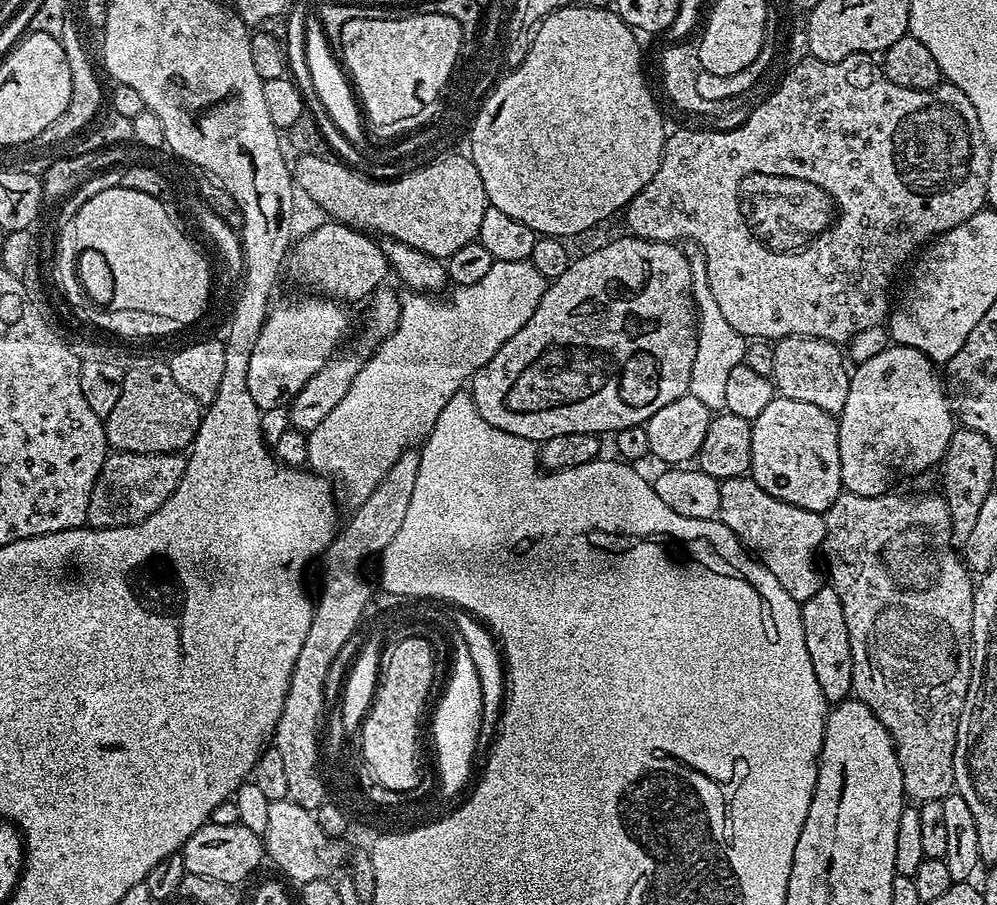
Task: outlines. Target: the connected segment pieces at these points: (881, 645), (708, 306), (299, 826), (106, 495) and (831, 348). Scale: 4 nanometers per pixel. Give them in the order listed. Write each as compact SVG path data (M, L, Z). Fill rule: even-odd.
M841 491L840 497L828 507L827 512L823 513L824 518L824 543L823 551L828 551L828 568L826 564L826 572L830 577L830 587L836 591L838 598L842 598L842 606L846 614L846 630L850 634L850 654L852 655L852 690L855 699L861 700L866 706L870 706L870 710L878 718L878 722L882 722L882 726L888 728L889 734L892 736L892 743L896 746L896 757L902 766L902 782L904 783L904 794L909 801L923 802L926 800L944 800L946 797L953 795L956 779L954 778L954 746L956 745L956 735L958 734L958 718L962 706L966 702L966 690L970 686L970 678L972 677L972 594L974 591L974 580L967 568L959 551L952 549L954 545L954 537L952 534L952 519L948 513L948 507L944 501L943 495L936 496L892 496L893 494L885 494L882 496L859 496L853 492Z
M685 239L682 247L690 262L692 301L697 310L697 338L694 367L691 370L689 395L692 395L713 412L725 409L727 378L735 366L743 363L747 339L734 330L722 315L718 302L711 293L706 271L706 254L694 241Z
M290 799L271 801L262 839L267 859L272 859L297 885L331 877L332 868L344 860L341 841L324 833L322 826L318 826L315 812L306 811Z
M113 451L104 459L102 470L94 482L94 490L90 490L87 525L96 529L121 528L144 521L161 508L170 494L174 494L185 470L185 457L174 452L138 454Z
M787 336L775 341L772 349L774 370L770 379L779 395L794 398L798 402L810 402L810 406L818 406L818 410L833 414L839 414L844 409L852 377L841 345L813 336Z

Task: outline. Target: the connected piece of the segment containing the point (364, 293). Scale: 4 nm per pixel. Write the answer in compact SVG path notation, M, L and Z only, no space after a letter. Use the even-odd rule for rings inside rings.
M324 222L313 232L308 232L304 237L297 239L290 249L286 261L286 268L292 271L292 276L300 284L305 284L305 289L329 300L349 302L348 300L367 301L377 288L385 283L390 276L388 260L383 251L379 249L377 241L369 233L349 224Z

